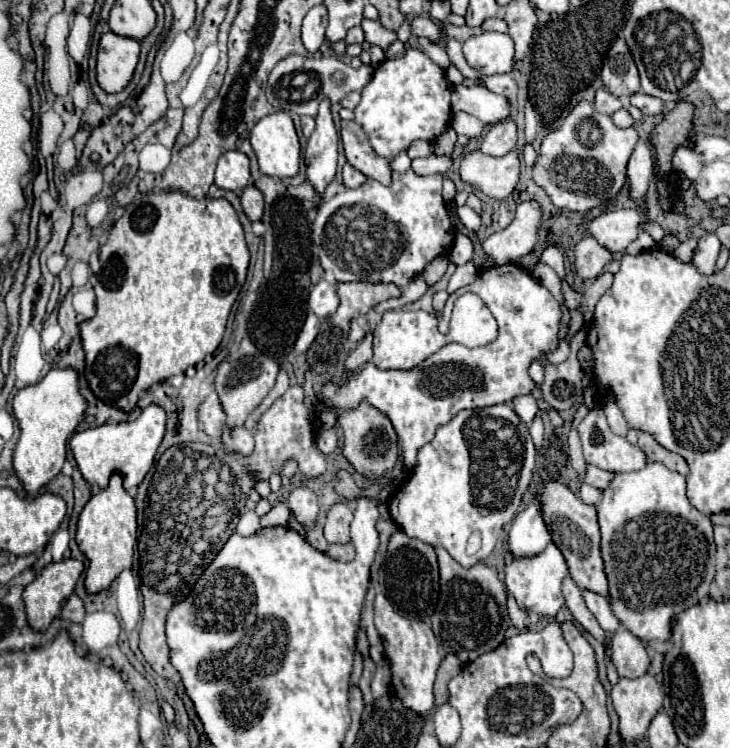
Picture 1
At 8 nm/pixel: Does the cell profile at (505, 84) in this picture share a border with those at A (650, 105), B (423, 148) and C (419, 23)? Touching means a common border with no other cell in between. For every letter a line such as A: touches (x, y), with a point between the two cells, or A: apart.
A: apart
B: apart
C: apart

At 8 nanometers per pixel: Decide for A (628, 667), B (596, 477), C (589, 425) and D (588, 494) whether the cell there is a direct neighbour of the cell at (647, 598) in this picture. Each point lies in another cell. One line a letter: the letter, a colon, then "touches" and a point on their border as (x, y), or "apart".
A: touches (634, 635)
B: touches (608, 482)
C: touches (631, 471)
D: touches (600, 498)

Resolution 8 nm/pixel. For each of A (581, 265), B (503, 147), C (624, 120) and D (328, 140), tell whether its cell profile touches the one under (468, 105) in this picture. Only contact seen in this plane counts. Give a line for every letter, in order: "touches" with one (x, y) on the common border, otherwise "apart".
A: apart
B: touches (500, 121)
C: apart
D: apart

